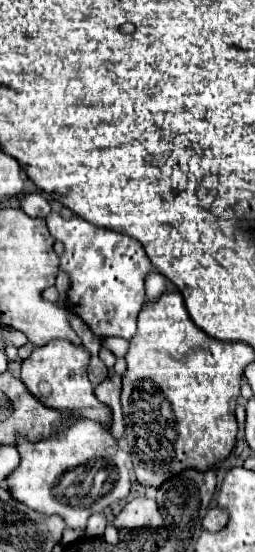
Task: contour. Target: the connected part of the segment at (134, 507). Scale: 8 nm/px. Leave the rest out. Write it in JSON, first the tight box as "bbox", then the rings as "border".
{"bbox":[115,498,163,528],"border":[[[135,498],[125,504],[121,514],[115,518],[115,526],[121,528],[157,528],[161,526],[163,518],[153,498]]]}

